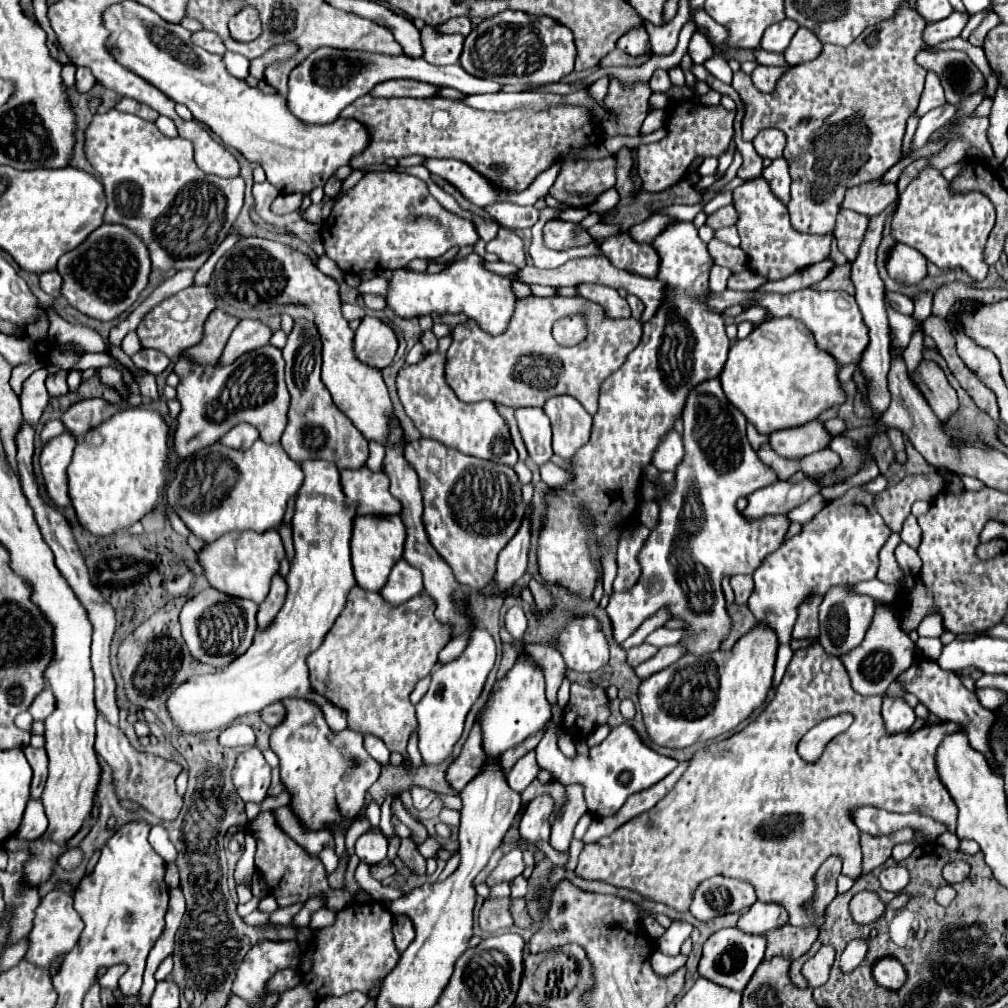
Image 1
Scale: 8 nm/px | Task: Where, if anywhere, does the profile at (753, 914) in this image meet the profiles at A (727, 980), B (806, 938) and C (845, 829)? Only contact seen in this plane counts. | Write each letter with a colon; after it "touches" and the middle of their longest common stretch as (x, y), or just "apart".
A: touches (746, 932)
B: touches (775, 928)
C: touches (777, 904)

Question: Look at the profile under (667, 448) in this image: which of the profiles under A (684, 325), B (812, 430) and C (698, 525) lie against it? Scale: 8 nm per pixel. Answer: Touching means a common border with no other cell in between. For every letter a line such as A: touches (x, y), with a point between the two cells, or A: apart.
A: touches (659, 443)
B: apart
C: touches (683, 455)

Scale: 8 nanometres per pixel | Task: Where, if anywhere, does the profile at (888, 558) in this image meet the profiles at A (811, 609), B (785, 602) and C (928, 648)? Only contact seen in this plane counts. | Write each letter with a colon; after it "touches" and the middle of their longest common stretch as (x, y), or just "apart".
A: apart
B: touches (878, 554)
C: apart

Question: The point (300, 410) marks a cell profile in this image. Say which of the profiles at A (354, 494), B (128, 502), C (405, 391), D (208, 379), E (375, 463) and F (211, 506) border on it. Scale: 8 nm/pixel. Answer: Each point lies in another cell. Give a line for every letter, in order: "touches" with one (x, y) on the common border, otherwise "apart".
A: touches (352, 468)
B: apart
C: apart
D: touches (289, 395)
E: touches (368, 453)
F: touches (288, 454)

